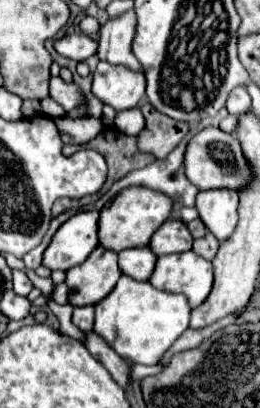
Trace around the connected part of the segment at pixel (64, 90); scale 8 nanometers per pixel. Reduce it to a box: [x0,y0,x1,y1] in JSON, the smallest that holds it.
[49,78,85,112]

